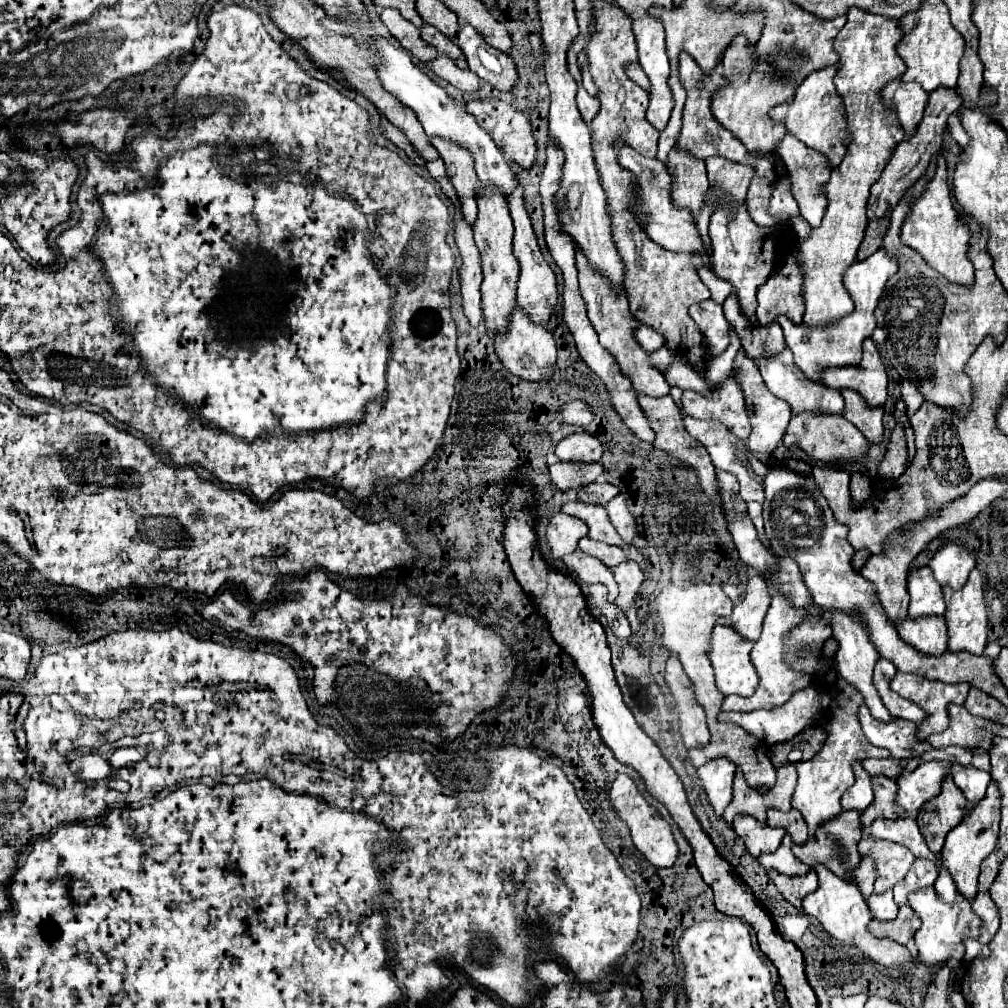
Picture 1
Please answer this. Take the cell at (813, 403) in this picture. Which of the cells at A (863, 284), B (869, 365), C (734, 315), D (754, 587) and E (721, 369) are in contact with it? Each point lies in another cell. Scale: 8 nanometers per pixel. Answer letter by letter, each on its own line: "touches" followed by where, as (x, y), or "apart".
A: touches (802, 370)
B: touches (831, 388)
C: touches (772, 356)
D: apart
E: apart

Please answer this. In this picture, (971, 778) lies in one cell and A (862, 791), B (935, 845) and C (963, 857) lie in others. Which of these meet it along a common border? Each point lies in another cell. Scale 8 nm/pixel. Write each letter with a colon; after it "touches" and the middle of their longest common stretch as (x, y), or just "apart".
A: apart
B: touches (959, 790)
C: touches (984, 796)

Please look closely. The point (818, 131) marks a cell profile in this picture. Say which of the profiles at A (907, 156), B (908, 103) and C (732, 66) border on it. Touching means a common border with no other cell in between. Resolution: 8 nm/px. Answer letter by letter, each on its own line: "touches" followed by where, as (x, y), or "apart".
A: apart
B: apart
C: touches (779, 105)

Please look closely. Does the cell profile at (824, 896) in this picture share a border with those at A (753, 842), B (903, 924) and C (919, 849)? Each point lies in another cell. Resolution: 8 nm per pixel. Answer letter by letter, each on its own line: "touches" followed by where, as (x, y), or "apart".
A: apart
B: touches (885, 937)
C: apart

